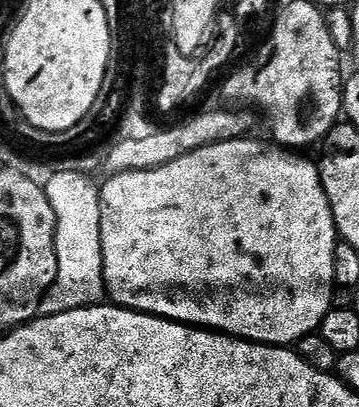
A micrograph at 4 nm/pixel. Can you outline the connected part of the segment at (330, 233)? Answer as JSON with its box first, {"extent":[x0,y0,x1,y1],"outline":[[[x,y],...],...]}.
{"extent":[101,139,337,347],"outline":[[[240,139],[237,141],[218,141],[215,145],[201,147],[181,159],[177,159],[168,165],[162,165],[149,171],[133,171],[132,173],[116,173],[108,176],[107,182],[101,185],[101,247],[103,248],[103,283],[105,293],[114,304],[125,308],[133,309],[140,313],[152,313],[154,317],[165,317],[169,321],[178,321],[192,327],[202,327],[208,331],[222,333],[229,337],[237,337],[244,341],[254,341],[261,345],[278,345],[280,347],[294,346],[305,335],[316,332],[319,324],[325,319],[325,315],[333,308],[331,294],[335,292],[335,276],[333,275],[333,255],[337,244],[337,230],[335,220],[331,214],[331,204],[323,190],[323,181],[319,177],[319,170],[316,162],[306,161],[303,155],[295,151],[288,151],[283,147],[276,147],[274,144],[262,145],[259,141],[252,139]]]}

